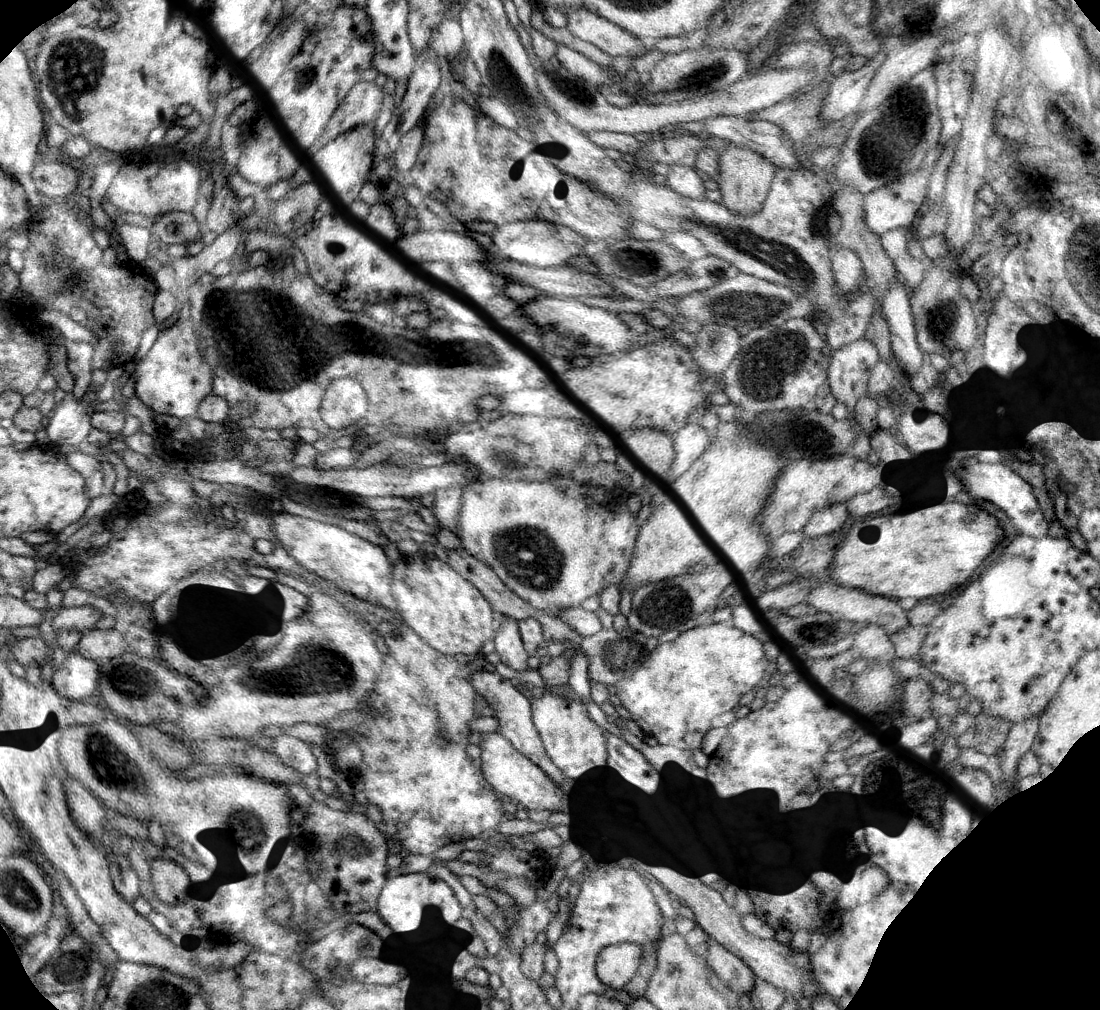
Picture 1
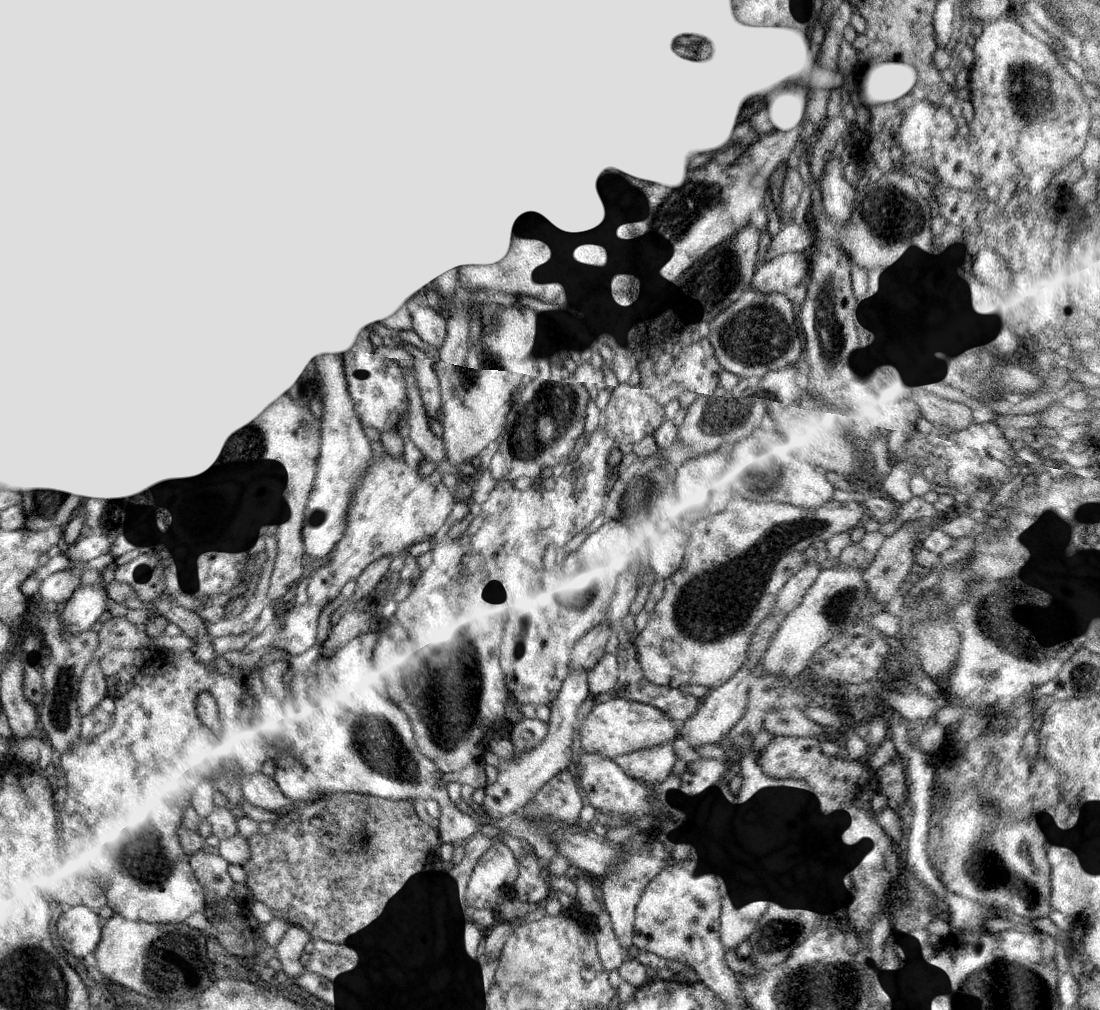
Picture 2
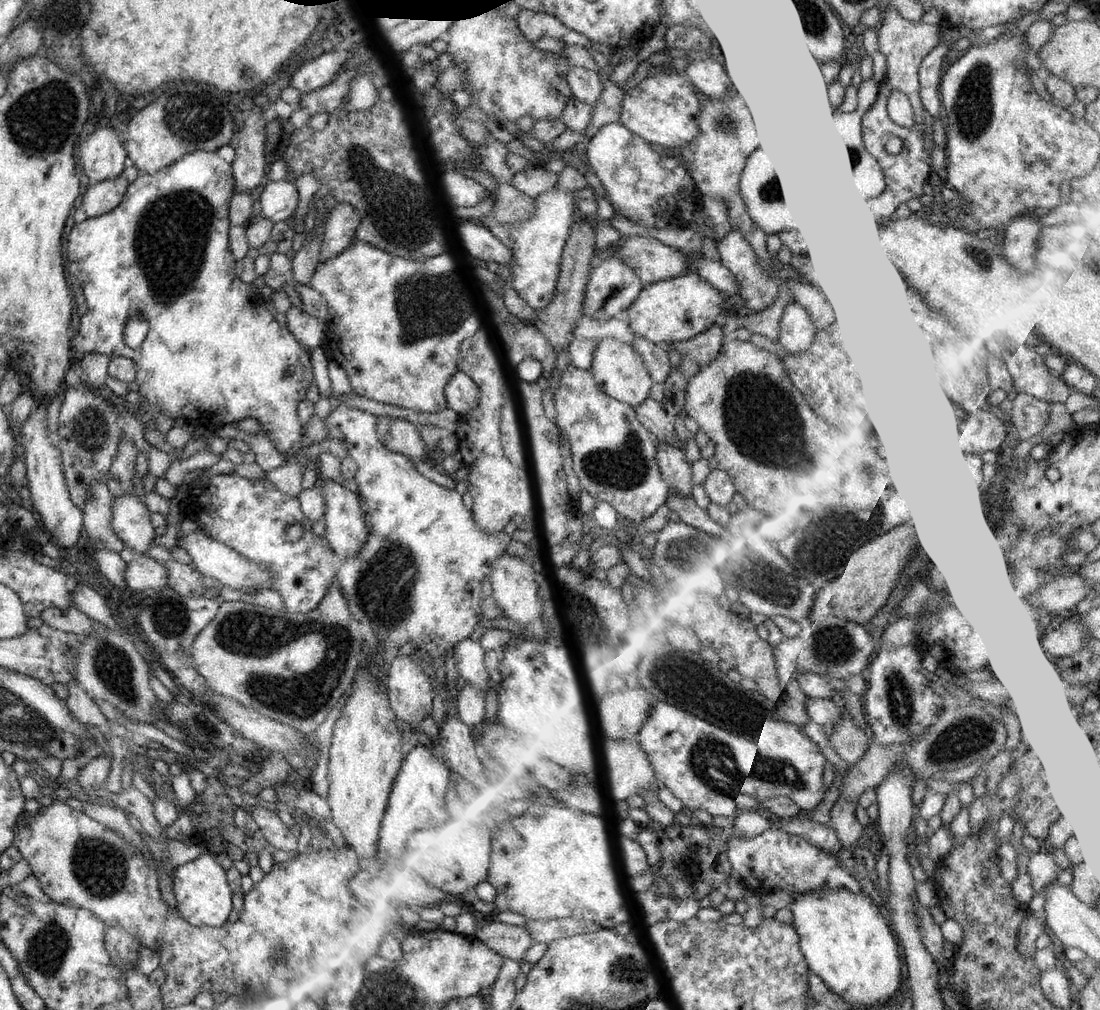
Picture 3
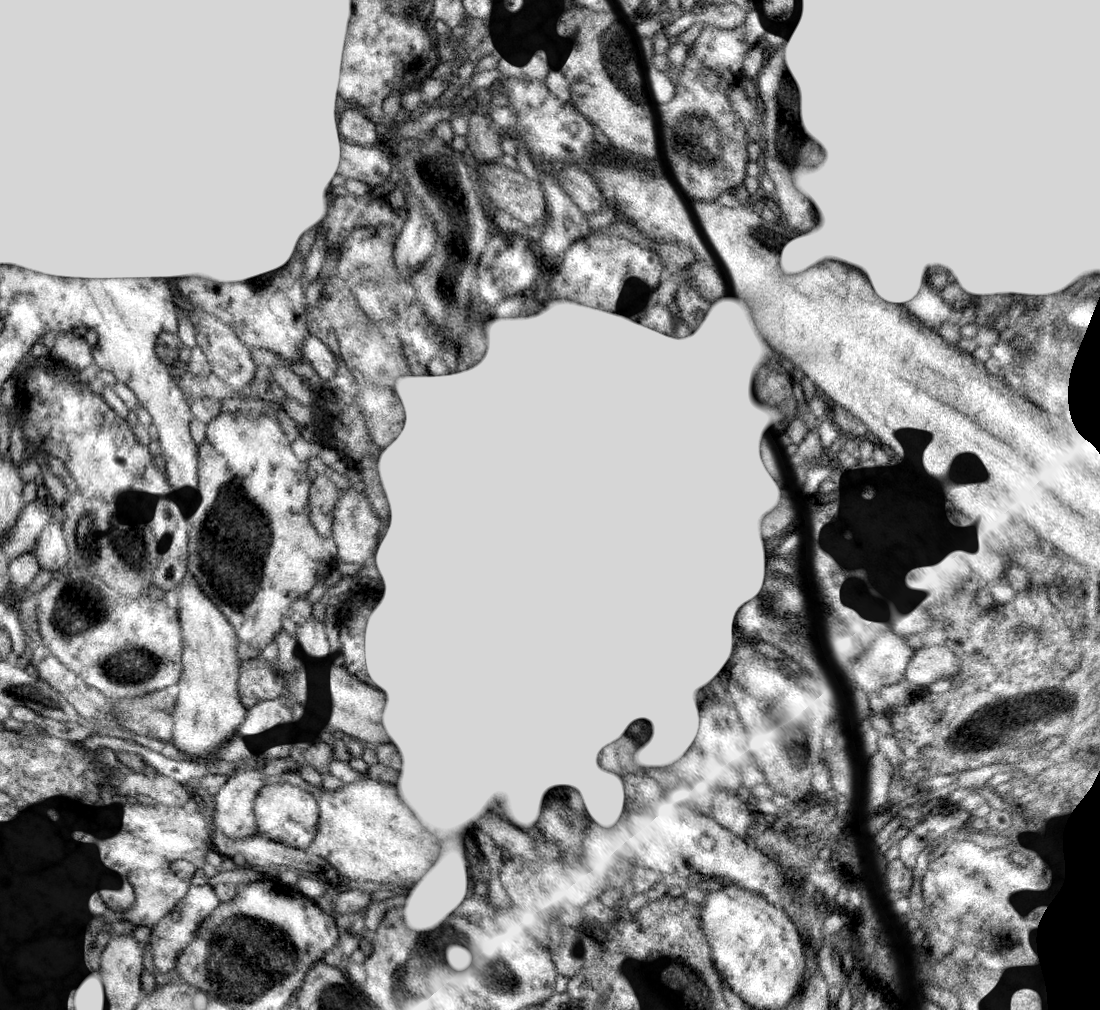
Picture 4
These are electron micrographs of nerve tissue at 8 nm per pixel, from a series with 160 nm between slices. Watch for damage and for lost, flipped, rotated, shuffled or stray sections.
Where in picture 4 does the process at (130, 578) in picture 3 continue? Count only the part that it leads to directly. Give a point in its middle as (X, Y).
(24, 534)

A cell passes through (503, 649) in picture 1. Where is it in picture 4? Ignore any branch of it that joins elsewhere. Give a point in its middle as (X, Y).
(236, 821)

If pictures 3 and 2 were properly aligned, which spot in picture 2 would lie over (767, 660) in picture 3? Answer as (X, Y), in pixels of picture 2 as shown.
(719, 352)

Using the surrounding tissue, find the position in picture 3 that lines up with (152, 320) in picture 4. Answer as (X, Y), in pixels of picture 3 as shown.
(299, 393)

